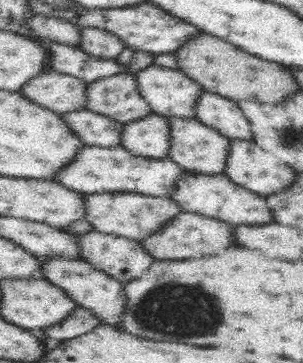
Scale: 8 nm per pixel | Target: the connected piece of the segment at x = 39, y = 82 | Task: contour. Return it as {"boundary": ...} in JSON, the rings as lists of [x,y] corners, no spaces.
{"boundary":[[[48,72],[33,79],[21,94],[57,113],[88,109],[89,83],[58,72]]]}

